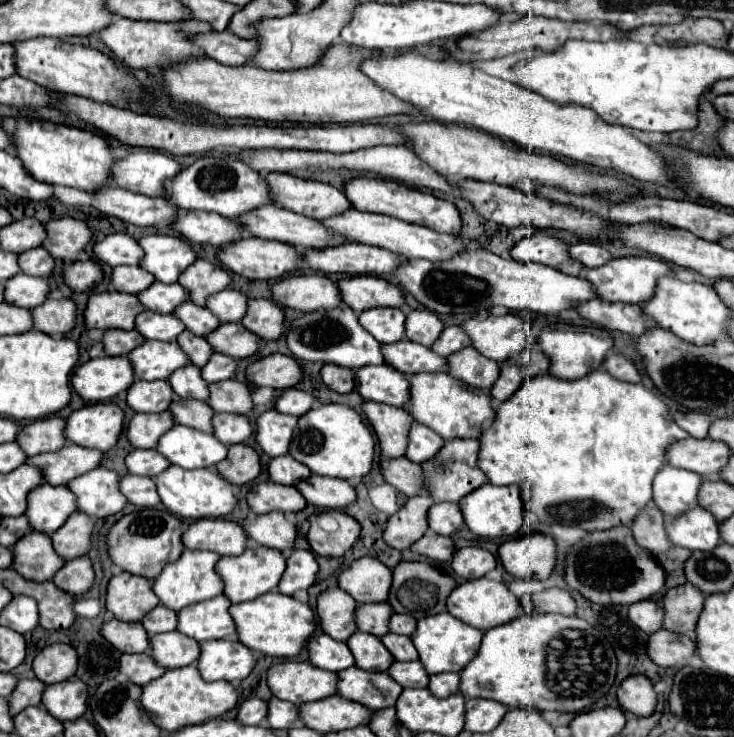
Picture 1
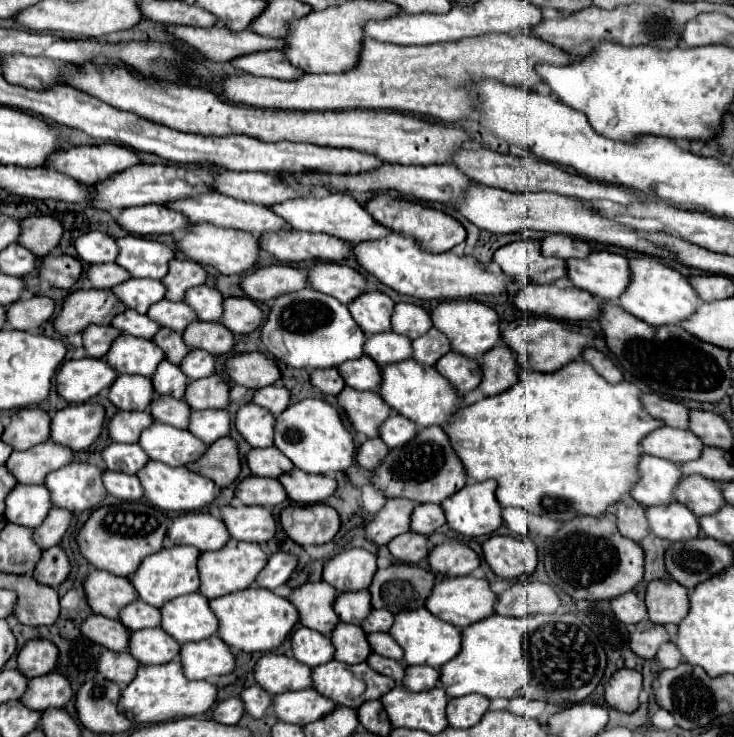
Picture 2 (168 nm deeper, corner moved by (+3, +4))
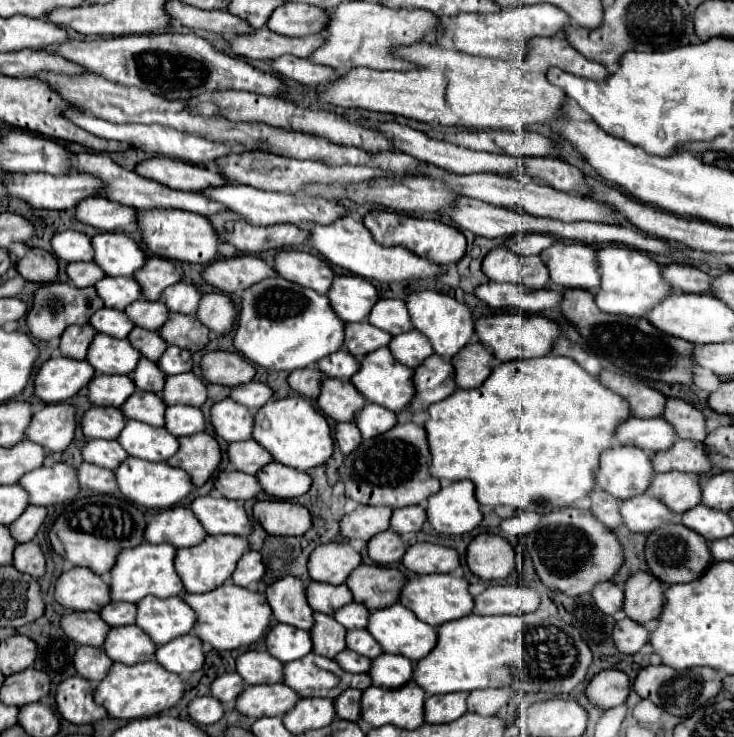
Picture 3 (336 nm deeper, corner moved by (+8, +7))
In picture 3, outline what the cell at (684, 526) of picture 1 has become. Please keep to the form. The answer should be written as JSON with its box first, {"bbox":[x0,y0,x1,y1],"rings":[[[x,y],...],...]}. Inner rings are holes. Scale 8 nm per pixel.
{"bbox":[620,493,678,533],"rings":[[[644,493],[644,497],[632,497],[620,503],[620,515],[624,517],[624,525],[634,533],[650,533],[664,525],[664,521],[678,521],[664,503]]]}

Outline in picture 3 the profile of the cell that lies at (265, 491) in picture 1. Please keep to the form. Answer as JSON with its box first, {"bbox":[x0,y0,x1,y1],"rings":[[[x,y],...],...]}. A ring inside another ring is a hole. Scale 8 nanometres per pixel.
{"bbox":[214,471,260,501],"rings":[[[220,471],[214,479],[214,489],[226,497],[226,499],[234,499],[234,501],[246,501],[256,497],[256,493],[260,493],[260,485],[256,483],[254,475],[246,475],[240,471]]]}

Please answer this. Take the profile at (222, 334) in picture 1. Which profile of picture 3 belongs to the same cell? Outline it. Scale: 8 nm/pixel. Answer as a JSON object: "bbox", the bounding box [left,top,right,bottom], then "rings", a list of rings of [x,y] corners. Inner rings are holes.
{"bbox":[158,313,208,353],"rings":[[[170,313],[166,325],[162,325],[158,333],[168,345],[188,349],[190,353],[204,349],[208,343],[208,329],[194,315]]]}

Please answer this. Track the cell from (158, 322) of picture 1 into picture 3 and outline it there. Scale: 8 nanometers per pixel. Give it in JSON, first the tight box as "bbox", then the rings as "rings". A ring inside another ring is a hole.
{"bbox":[90,307,132,339],"rings":[[[102,307],[98,309],[92,317],[90,317],[90,325],[98,331],[98,333],[106,333],[110,337],[116,339],[124,339],[128,337],[128,333],[132,331],[132,321],[126,317],[124,311],[116,311],[116,309],[108,309]]]}

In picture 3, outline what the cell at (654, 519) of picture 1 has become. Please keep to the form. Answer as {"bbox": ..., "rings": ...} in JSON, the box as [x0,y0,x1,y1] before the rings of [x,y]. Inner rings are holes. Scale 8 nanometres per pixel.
{"bbox":[588,489,622,529],"rings":[[[594,489],[592,495],[588,495],[592,505],[590,505],[590,511],[594,513],[596,519],[600,519],[600,523],[608,525],[608,529],[614,529],[618,525],[622,525],[622,517],[618,513],[620,509],[620,501],[610,497],[608,493],[600,491],[600,489]]]}

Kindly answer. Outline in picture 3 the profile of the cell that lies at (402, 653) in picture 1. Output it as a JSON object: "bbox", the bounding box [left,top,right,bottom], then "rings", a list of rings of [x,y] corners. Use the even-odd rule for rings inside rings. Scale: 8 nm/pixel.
{"bbox":[346,629,382,657],"rings":[[[360,629],[360,631],[346,631],[346,647],[364,655],[364,657],[378,657],[382,653],[380,645],[372,639],[370,633],[366,633],[366,629]]]}

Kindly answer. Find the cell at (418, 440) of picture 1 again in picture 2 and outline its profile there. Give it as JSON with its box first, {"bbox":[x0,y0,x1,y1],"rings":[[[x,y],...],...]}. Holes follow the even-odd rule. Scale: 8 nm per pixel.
{"bbox":[381,412,419,448],"rings":[[[391,412],[387,422],[381,426],[381,440],[389,448],[401,448],[401,444],[407,444],[409,440],[413,440],[417,432],[419,432],[417,424],[413,424],[409,418],[397,412]]]}

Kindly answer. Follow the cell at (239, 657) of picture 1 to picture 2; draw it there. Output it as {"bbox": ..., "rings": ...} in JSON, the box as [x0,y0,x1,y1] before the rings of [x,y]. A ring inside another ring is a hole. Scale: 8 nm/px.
{"bbox":[181,634,235,680],"rings":[[[213,634],[201,642],[183,644],[181,664],[189,680],[207,680],[211,676],[225,676],[233,672],[235,654],[217,634]]]}

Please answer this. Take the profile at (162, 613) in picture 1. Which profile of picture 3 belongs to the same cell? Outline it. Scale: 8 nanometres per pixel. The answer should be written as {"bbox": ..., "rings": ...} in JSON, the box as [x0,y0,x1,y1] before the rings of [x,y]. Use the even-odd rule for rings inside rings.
{"bbox":[100,603,136,625],"rings":[[[108,603],[104,605],[104,611],[100,611],[100,617],[110,625],[132,625],[136,619],[136,605],[128,603]]]}

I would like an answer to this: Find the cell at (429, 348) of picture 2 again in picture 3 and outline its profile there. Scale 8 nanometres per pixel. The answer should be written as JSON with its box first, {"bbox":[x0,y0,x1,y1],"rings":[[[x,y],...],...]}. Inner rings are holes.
{"bbox":[388,329,434,369],"rings":[[[412,329],[408,333],[402,333],[402,335],[396,335],[388,343],[388,349],[392,351],[392,355],[402,365],[406,365],[410,369],[416,369],[426,357],[430,357],[434,353],[428,339],[422,333],[418,333],[416,329]]]}

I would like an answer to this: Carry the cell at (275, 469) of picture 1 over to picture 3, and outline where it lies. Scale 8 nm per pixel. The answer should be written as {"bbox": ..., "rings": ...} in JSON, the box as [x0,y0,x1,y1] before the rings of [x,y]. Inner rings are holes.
{"bbox":[228,439,272,475],"rings":[[[248,439],[242,443],[230,443],[228,459],[238,471],[254,475],[258,469],[262,469],[266,463],[272,461],[272,455],[254,439]]]}

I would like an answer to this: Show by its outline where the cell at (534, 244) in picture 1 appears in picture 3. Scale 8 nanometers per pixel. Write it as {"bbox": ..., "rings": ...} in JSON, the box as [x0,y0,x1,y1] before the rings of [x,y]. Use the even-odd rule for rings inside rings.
{"bbox":[482,249,550,289],"rings":[[[492,249],[482,261],[482,271],[490,281],[516,283],[528,289],[544,289],[550,275],[538,255],[514,255],[506,249]]]}

